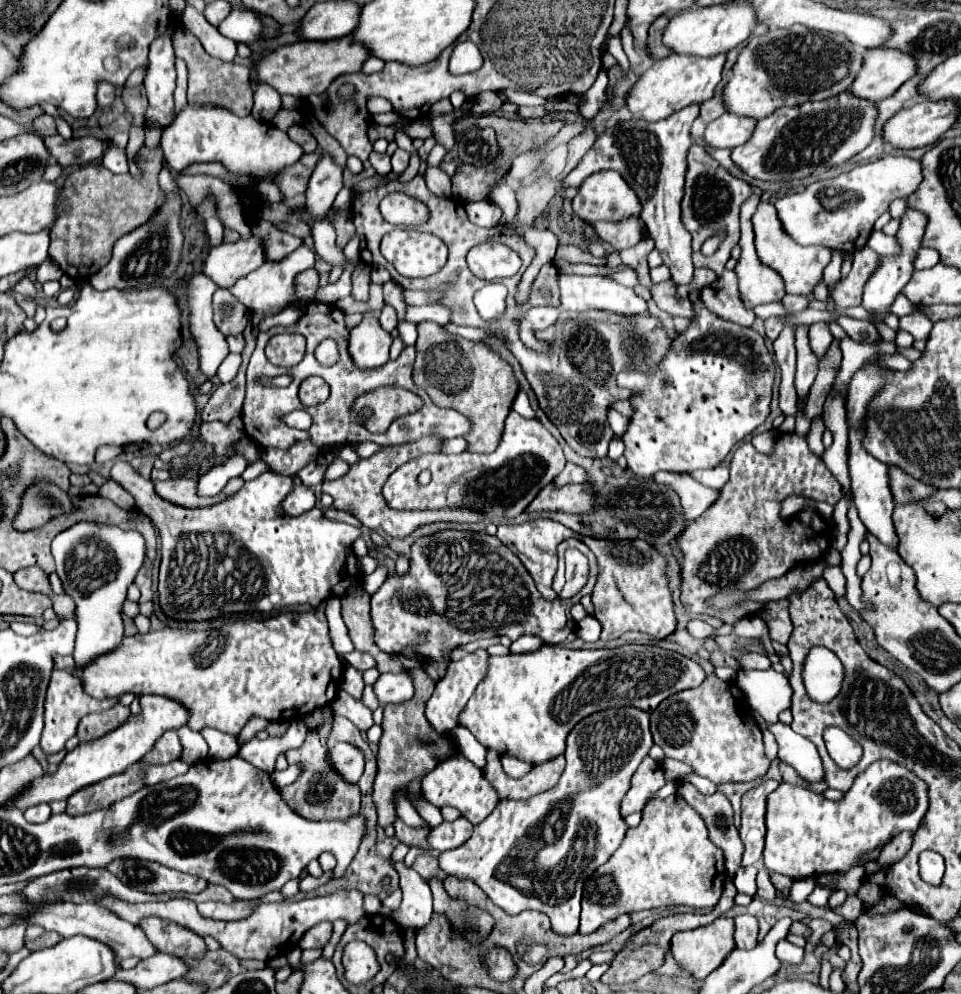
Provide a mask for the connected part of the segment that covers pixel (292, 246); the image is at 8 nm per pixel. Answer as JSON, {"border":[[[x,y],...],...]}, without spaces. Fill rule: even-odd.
{"border":[[[259,221],[257,225],[253,225],[253,231],[255,231],[255,235],[263,235],[267,261],[279,261],[279,259],[287,257],[291,251],[295,251],[303,243],[295,235],[271,229],[269,221]]]}

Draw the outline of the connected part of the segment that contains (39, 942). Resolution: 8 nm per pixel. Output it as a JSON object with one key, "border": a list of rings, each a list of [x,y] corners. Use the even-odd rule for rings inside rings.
{"border":[[[45,933],[43,937],[39,937],[39,939],[35,939],[35,941],[29,941],[29,943],[27,943],[27,947],[29,947],[31,951],[37,951],[37,949],[53,947],[53,945],[57,945],[59,941],[61,941],[61,937],[59,937],[57,933]]]}

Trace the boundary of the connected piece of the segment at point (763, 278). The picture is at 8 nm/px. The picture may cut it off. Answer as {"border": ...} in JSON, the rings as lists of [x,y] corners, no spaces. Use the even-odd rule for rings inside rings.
{"border":[[[753,187],[753,195],[749,195],[749,199],[741,205],[741,241],[739,241],[739,245],[741,245],[743,253],[741,253],[741,259],[739,259],[737,267],[735,267],[735,273],[739,275],[739,291],[741,291],[743,301],[745,301],[747,307],[757,307],[757,305],[761,305],[761,303],[781,301],[783,295],[785,295],[785,289],[783,289],[783,283],[781,283],[779,275],[777,275],[773,269],[769,269],[767,265],[763,265],[763,263],[759,261],[759,257],[757,257],[757,251],[755,251],[755,241],[753,241],[755,235],[753,235],[751,217],[753,217],[753,213],[755,213],[761,197],[763,197],[763,191],[757,189],[757,187]]]}

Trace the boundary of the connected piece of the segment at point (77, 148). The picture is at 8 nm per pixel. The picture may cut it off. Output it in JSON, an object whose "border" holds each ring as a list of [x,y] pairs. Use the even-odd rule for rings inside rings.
{"border":[[[61,135],[45,137],[45,145],[53,155],[53,161],[67,165],[87,165],[105,155],[105,141],[97,137],[79,137],[79,139],[63,139]]]}

